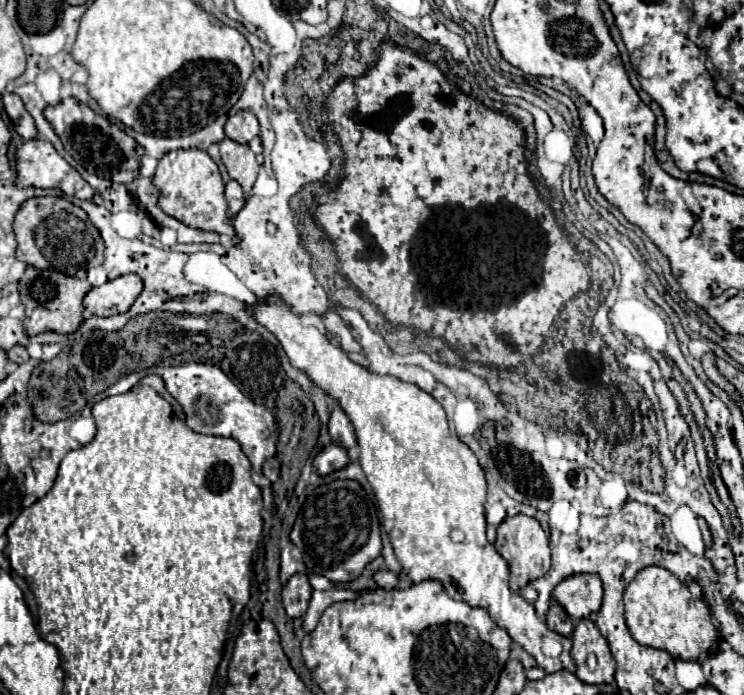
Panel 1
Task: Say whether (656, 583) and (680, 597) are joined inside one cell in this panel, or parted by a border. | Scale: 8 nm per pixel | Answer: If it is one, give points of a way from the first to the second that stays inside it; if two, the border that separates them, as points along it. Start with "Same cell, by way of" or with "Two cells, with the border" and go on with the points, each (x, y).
Same cell, by way of (665, 597)

